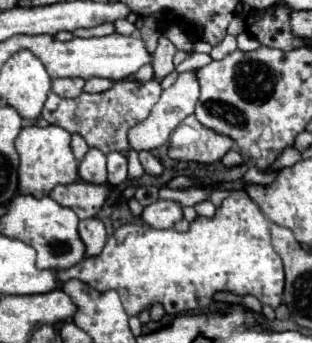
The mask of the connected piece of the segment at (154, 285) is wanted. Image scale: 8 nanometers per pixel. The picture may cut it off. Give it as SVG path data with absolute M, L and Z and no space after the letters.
M244 190L232 192L228 198L224 198L214 218L198 216L194 222L190 222L188 232L176 232L172 228L156 230L146 224L120 226L108 238L102 254L84 258L80 264L68 270L60 270L56 274L56 280L60 284L68 282L70 278L86 282L88 286L94 286L98 292L116 290L128 316L138 316L142 310L146 310L156 302L162 304L168 314L198 310L210 306L214 302L216 292L232 292L236 296L252 294L262 304L278 308L282 304L282 292L284 292L284 266L282 258L274 252L270 244L270 220L262 214L258 204Z

